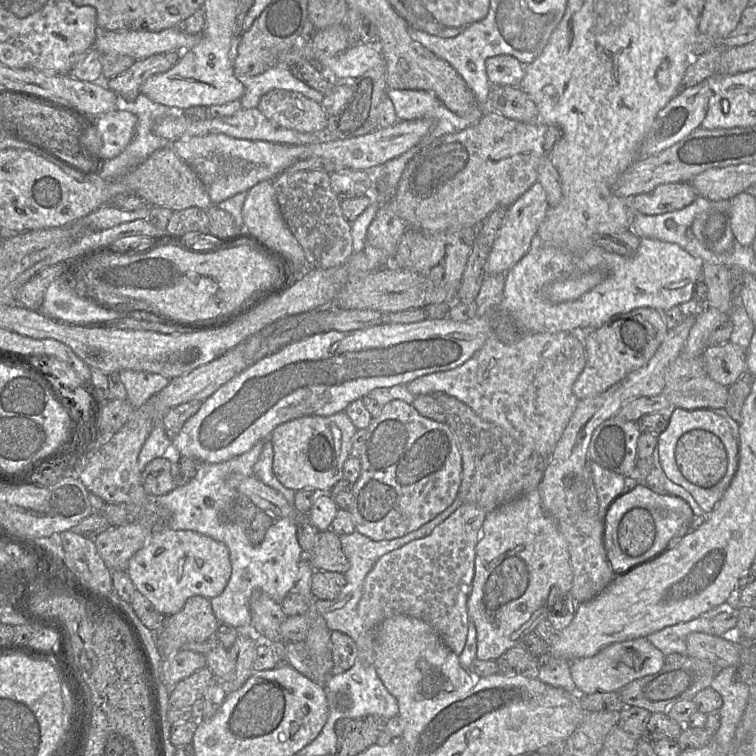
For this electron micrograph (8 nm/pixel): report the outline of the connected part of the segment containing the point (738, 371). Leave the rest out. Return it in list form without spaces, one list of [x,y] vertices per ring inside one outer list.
[[[731,342],[708,346],[702,360],[708,376],[726,387],[747,373],[746,350]]]

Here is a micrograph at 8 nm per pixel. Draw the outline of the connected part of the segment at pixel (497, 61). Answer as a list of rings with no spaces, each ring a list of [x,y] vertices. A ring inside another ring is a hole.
[[[497,55],[486,59],[487,77],[492,86],[516,86],[525,76],[524,65],[510,55]]]

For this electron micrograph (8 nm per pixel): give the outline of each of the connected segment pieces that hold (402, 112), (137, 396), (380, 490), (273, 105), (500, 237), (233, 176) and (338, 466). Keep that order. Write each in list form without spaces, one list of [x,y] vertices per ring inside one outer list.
[[[387,89],[386,96],[394,105],[398,120],[414,120],[425,117],[442,103],[426,90]]]
[[[121,370],[118,373],[133,409],[141,407],[170,382],[168,378],[156,373],[134,370]]]
[[[393,400],[366,429],[360,474],[347,509],[356,531],[374,541],[402,537],[453,503],[461,484],[462,460],[456,437],[445,422],[426,418],[412,405]]]
[[[288,90],[269,91],[257,109],[273,124],[302,133],[324,130],[328,120],[321,104]]]
[[[537,181],[508,207],[484,266],[486,275],[505,275],[532,247],[536,233],[549,209],[547,194]]]
[[[225,134],[182,138],[175,142],[171,142],[170,147],[202,180],[213,205],[217,205],[238,193],[248,192],[262,181],[273,181],[279,174],[286,171],[295,162],[302,160],[302,152],[307,149],[305,146],[237,139]]]
[[[344,411],[331,416],[304,416],[278,425],[269,437],[273,445],[272,469],[275,476],[283,486],[294,491],[312,489],[318,493],[329,493],[343,478],[343,465],[350,457],[351,441],[356,430]]]

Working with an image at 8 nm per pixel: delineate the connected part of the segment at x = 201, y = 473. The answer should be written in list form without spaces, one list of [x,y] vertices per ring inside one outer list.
[[[265,440],[257,442],[249,451],[228,461],[202,463],[196,475],[186,485],[176,487],[168,494],[152,497],[158,506],[170,513],[163,526],[173,530],[199,532],[222,542],[229,549],[231,576],[223,592],[210,600],[218,622],[229,624],[238,630],[251,630],[249,602],[253,592],[261,590],[281,603],[294,590],[298,564],[305,557],[297,540],[297,524],[294,519],[275,519],[259,545],[251,544],[248,539],[249,523],[228,519],[228,512],[235,507],[235,502],[243,498],[231,485],[231,476],[254,475],[253,467],[264,442]]]

